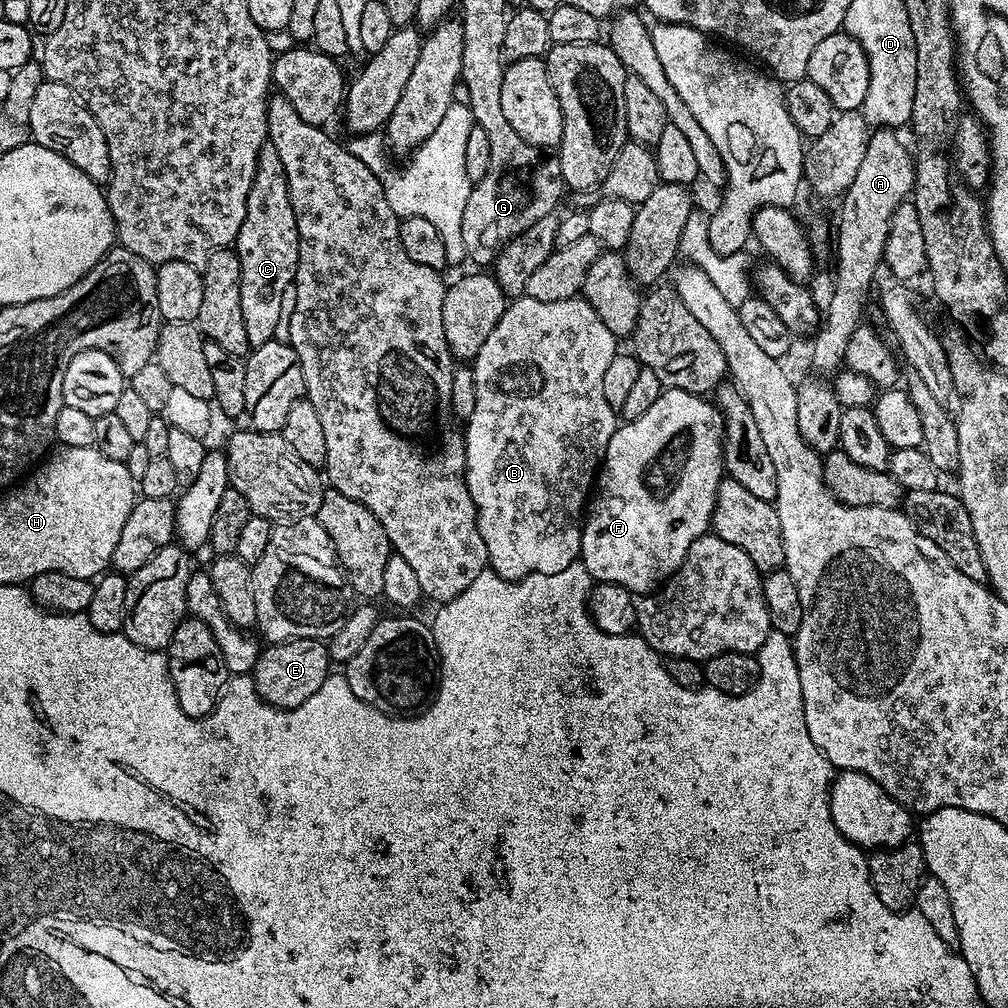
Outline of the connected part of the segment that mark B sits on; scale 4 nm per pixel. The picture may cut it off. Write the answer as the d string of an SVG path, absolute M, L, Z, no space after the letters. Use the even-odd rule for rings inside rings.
M526 294L517 296L505 307L502 318L498 318L498 326L490 330L490 338L478 350L476 359L471 365L474 370L474 386L478 390L478 398L474 401L474 414L466 422L464 434L464 457L466 468L464 477L470 490L470 498L476 507L478 530L482 534L482 542L486 542L488 567L504 580L520 580L531 572L538 574L558 574L558 570L566 570L566 566L577 563L580 555L580 534L582 517L590 500L590 489L594 477L601 467L606 450L610 446L610 438L618 427L618 412L606 402L602 395L602 377L606 375L606 366L610 366L610 358L618 351L618 338L606 330L606 322L598 318L598 314L582 298L563 300L562 302L538 302L538 298L530 298Z

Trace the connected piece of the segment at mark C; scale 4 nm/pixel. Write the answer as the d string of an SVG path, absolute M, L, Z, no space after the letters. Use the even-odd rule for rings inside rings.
M265 142L258 154L254 182L246 198L246 218L234 245L234 251L240 257L242 318L249 349L274 340L274 330L281 317L282 294L296 278L299 249L298 226L288 197L286 169L282 166L282 158L278 158L278 150Z

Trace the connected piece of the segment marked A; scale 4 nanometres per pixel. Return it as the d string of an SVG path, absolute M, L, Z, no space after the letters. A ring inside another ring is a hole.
M876 130L871 133L869 146L863 155L862 166L854 177L849 188L842 195L840 204L840 225L834 228L834 244L836 240L836 285L832 288L832 297L828 300L828 312L823 313L822 323L815 333L816 341L812 344L812 364L820 372L835 373L844 364L846 342L850 342L850 334L861 324L864 306L868 302L868 291L872 288L872 279L876 271L884 264L884 251L888 234L892 230L892 219L898 206L911 197L916 186L916 166L913 153L899 140L892 130Z

